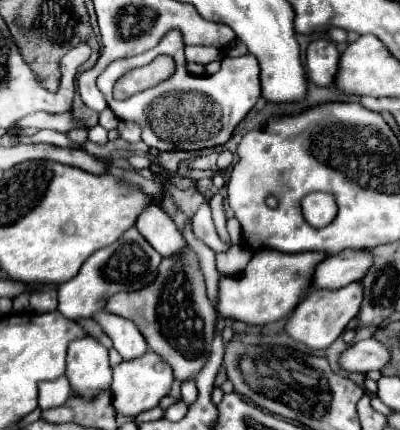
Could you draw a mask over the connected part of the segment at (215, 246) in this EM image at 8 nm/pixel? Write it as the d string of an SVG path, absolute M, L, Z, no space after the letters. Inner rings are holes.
M203 202L203 204L199 206L199 210L195 212L191 224L193 224L195 236L201 238L201 242L205 242L213 252L227 252L227 250L229 250L231 244L221 242L221 238L219 238L215 226L213 226L213 218L207 202Z

